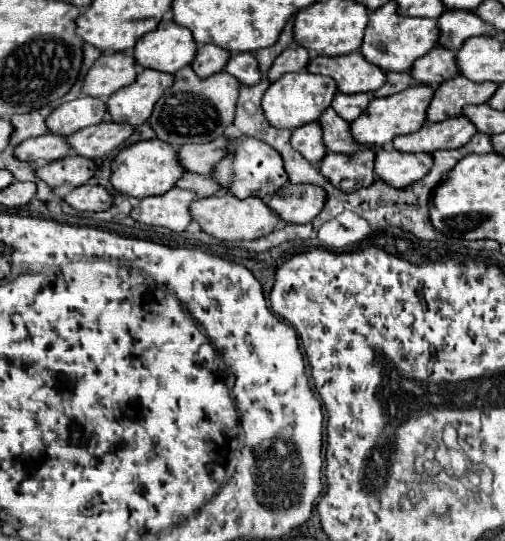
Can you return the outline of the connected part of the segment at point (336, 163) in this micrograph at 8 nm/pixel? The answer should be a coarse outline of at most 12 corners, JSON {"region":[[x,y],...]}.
{"region":[[374,151],[326,153],[324,177],[340,191],[374,181]]}

